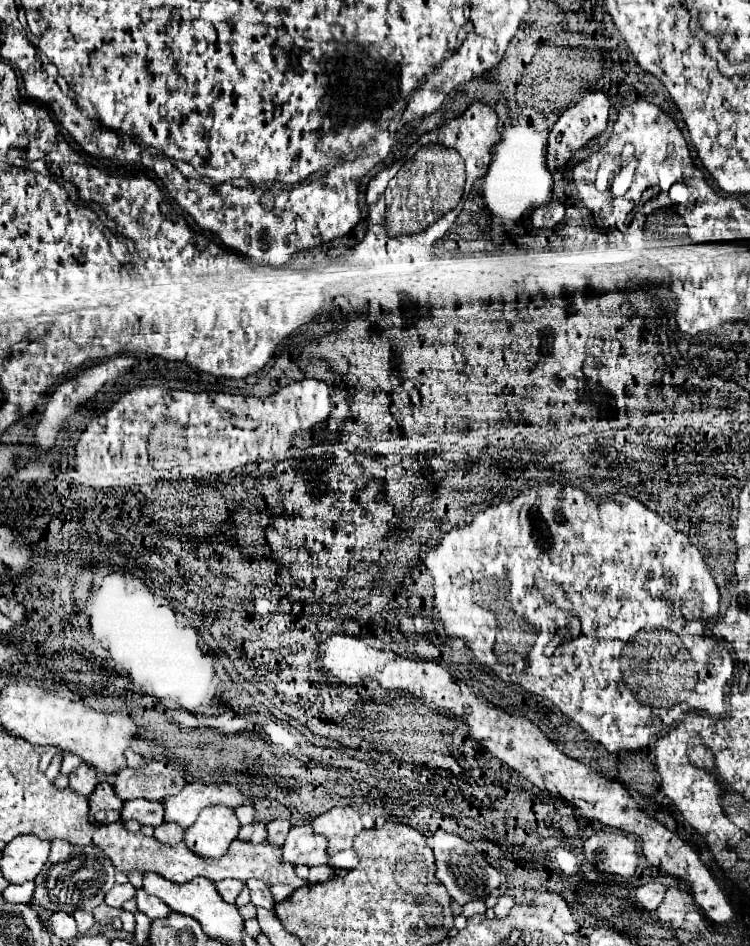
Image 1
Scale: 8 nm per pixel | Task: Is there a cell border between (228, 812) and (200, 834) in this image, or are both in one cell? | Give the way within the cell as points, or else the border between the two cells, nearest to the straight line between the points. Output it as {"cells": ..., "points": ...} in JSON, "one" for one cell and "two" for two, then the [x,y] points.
{"cells":"one","points":[[215,822]]}

